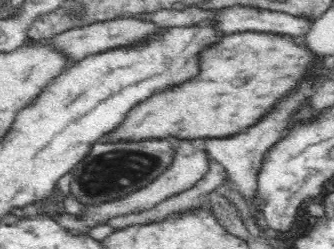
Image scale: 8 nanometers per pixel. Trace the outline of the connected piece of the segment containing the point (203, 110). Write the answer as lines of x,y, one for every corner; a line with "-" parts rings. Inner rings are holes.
264,33
225,35
200,55
204,57
204,69
200,69
196,77
190,77
184,85
176,85
176,89
164,89
164,93
156,93
156,97
136,105
124,119
124,125
104,139
110,143
138,143
166,137
206,139
236,135
242,129
256,125
282,95
294,89
312,61
312,55
306,49
284,37
270,37

